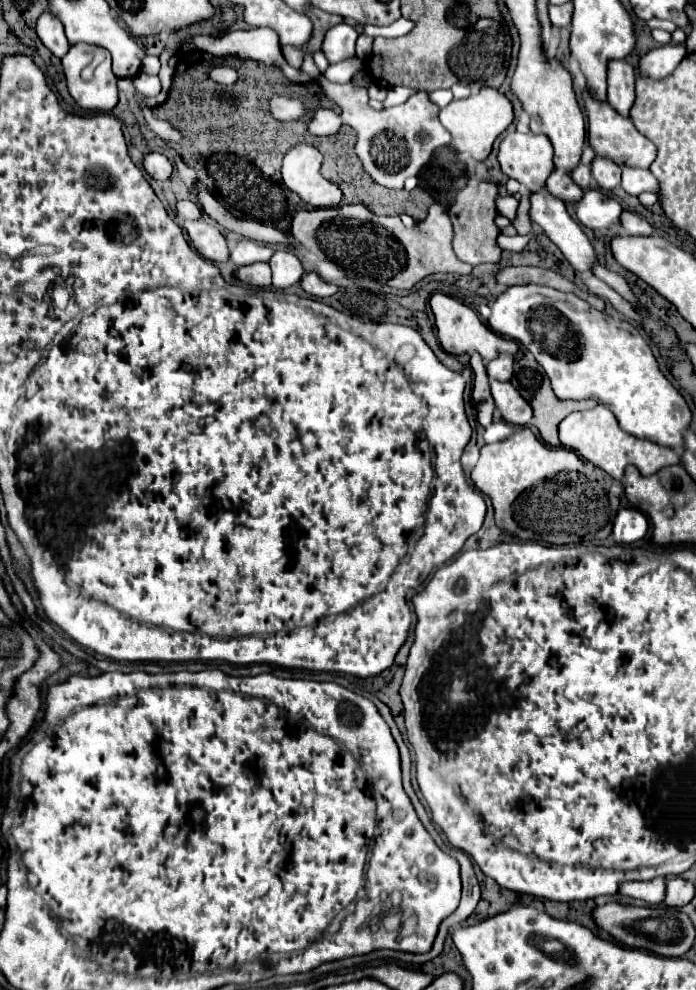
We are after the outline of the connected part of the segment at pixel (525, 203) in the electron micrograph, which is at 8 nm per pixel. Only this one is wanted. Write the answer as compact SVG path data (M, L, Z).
M523 196L519 203L516 219L514 219L514 227L520 235L530 235L532 233L532 221L529 217L529 196Z

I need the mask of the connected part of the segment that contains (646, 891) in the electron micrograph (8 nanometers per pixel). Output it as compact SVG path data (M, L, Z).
M656 877L650 881L624 881L620 883L618 893L632 899L642 899L646 903L660 903L664 899L664 883L664 877Z

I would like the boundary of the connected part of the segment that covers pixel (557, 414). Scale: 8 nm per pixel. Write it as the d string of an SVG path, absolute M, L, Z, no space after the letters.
M526 353L520 361L516 361L516 371L512 377L512 385L516 387L516 391L530 403L530 407L534 409L534 417L532 417L532 425L538 429L540 437L552 445L552 447L560 447L560 439L558 439L558 423L570 415L572 411L586 411L596 407L596 401L560 401L552 387L550 387L550 379L544 373L544 369L538 365L538 361L532 357L532 353Z

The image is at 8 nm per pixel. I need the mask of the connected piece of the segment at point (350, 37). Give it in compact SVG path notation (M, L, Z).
M340 23L326 33L326 39L322 43L322 51L326 53L330 63L338 63L342 59L348 59L348 57L356 55L354 53L356 39L358 39L356 29L348 23Z

